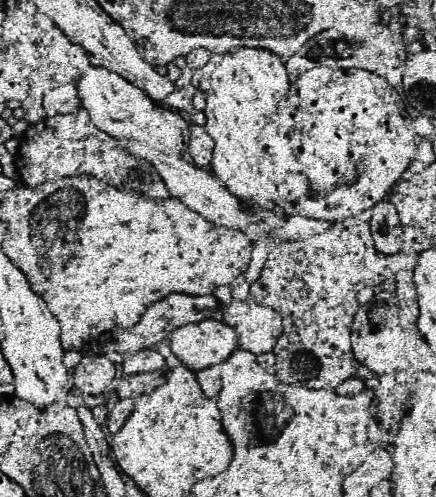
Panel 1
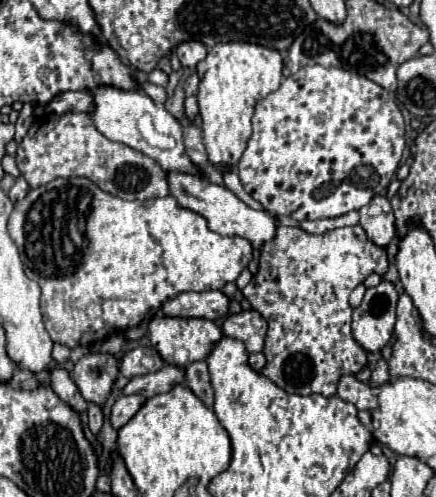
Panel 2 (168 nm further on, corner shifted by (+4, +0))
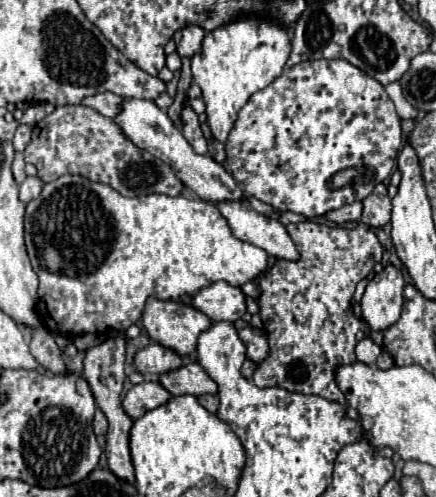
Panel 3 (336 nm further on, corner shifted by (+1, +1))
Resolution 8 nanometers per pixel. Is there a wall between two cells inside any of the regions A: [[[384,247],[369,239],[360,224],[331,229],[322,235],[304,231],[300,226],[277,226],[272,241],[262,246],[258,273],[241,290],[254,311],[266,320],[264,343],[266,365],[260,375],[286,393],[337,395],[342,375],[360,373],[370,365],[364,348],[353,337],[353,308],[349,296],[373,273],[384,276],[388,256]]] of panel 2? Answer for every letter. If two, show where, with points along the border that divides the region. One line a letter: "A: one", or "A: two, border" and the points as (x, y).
A: one

